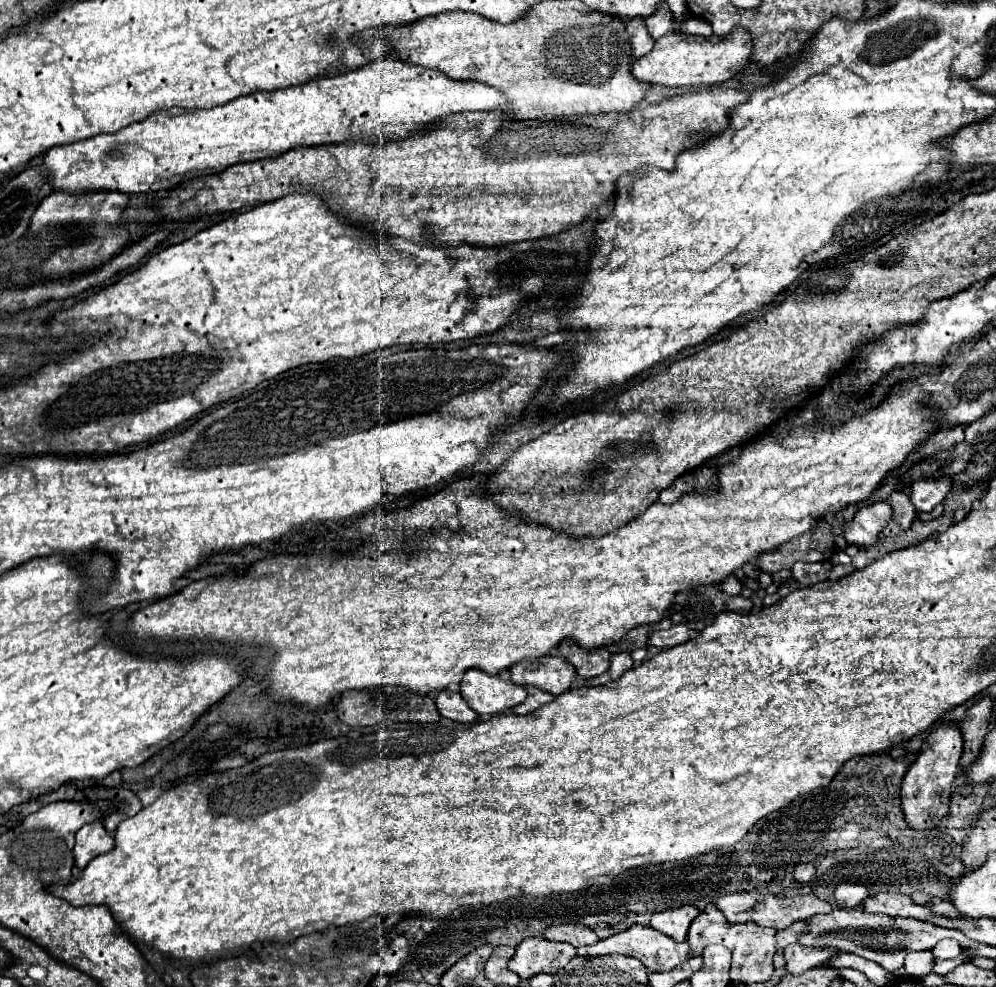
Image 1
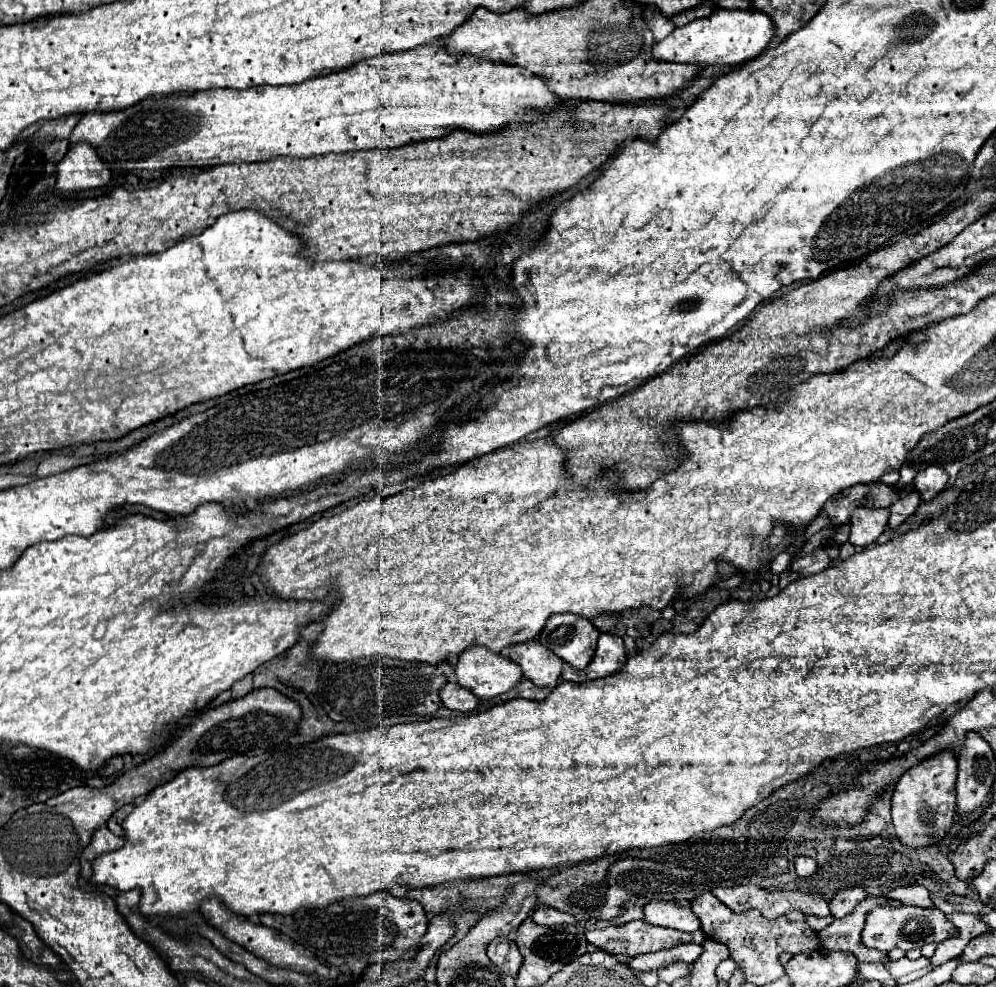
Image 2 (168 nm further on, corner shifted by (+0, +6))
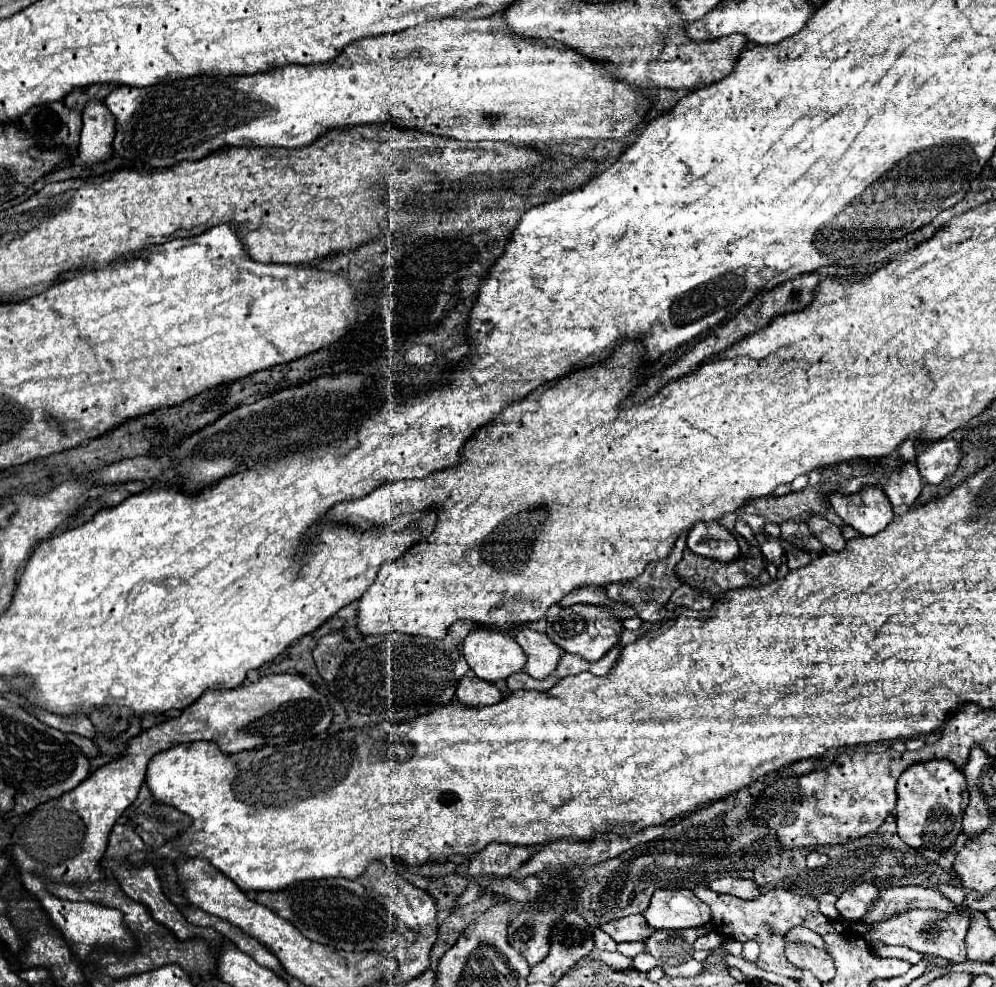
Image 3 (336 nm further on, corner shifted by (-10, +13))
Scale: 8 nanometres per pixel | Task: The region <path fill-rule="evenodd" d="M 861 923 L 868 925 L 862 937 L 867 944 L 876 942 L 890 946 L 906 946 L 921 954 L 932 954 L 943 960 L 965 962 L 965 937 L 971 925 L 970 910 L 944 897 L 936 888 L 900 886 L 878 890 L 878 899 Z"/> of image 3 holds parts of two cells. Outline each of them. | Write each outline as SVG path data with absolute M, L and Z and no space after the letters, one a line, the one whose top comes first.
M900 886L878 890L878 899L871 904L870 910L861 923L871 926L883 922L900 912L908 910L943 910L952 911L966 908L964 904L956 904L944 897L936 888L923 886Z
M958 908L952 911L943 910L908 910L900 912L883 922L868 926L862 937L867 944L874 946L876 942L890 946L906 946L921 954L932 954L942 957L943 960L965 962L965 937L971 925L970 910Z

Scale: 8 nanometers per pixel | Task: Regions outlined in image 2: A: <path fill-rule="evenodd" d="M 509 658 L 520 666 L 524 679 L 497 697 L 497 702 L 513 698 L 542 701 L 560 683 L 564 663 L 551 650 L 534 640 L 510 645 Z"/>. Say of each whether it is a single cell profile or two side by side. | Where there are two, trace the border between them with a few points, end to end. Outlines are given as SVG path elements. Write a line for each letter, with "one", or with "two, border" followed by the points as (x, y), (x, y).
A: two, border (524, 679), (528, 679), (535, 685), (547, 686), (551, 689)

